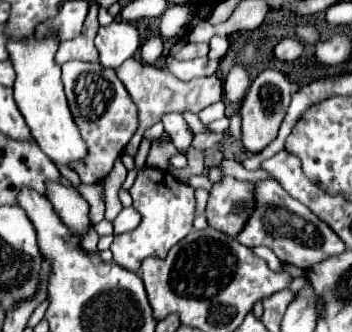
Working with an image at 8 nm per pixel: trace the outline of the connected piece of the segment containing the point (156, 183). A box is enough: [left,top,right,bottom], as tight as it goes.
[111,166,197,272]

